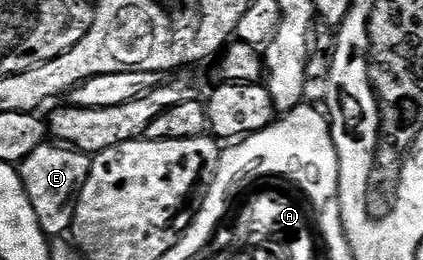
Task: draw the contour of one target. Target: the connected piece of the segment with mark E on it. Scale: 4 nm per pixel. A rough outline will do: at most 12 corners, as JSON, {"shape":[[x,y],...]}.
{"shape":[[41,143],[18,164],[45,235],[71,232],[92,156]]}

